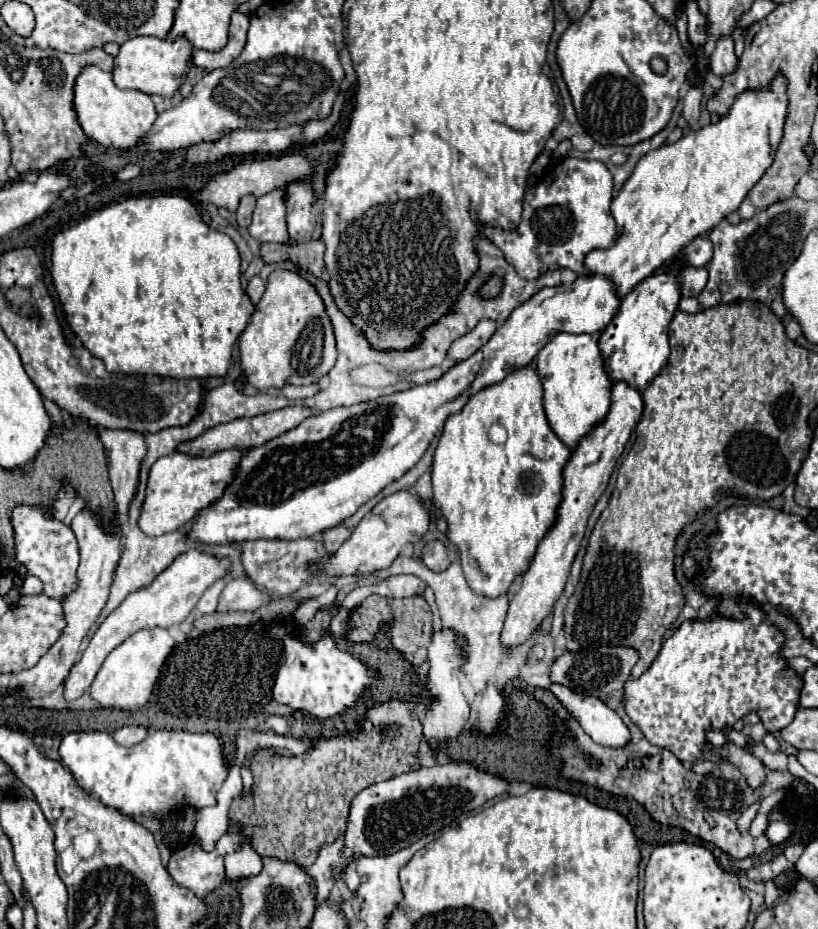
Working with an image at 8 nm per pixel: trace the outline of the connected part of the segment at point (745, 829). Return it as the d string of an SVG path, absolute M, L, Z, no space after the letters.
M757 801L755 805L751 805L751 807L747 809L747 813L743 813L743 817L737 819L737 831L739 831L741 835L749 833L749 827L751 827L751 821L755 819L755 815L757 815L757 809L759 809L759 801Z

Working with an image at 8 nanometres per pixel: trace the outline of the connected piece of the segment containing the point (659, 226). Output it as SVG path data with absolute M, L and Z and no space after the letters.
M775 75L771 83L763 89L747 89L739 93L729 107L729 113L723 115L717 123L711 123L699 131L685 133L677 143L661 145L655 151L649 151L639 159L631 177L623 185L621 193L611 203L611 213L617 221L619 239L613 247L603 251L591 251L585 257L585 267L589 273L607 275L617 285L619 297L625 297L635 285L645 277L653 275L657 267L681 253L681 249L695 237L709 233L721 219L737 211L749 189L763 177L771 167L777 147L783 139L783 129L787 121L787 79L785 75Z

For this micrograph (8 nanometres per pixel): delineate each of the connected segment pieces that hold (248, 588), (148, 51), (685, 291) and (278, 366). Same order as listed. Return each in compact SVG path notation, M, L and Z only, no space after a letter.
M233 577L219 597L217 611L257 611L269 601L271 595L257 587L249 577Z
M131 37L121 43L119 53L113 57L113 83L119 89L137 89L143 93L157 93L171 97L185 81L185 73L189 69L191 45L185 37L177 41L157 39L157 37Z
M685 267L679 271L679 285L681 297L697 297L707 283L707 269L693 269Z
M279 269L273 271L267 279L265 293L255 307L255 313L251 315L245 331L239 337L239 353L241 353L241 369L247 377L247 381L257 387L259 391L265 391L269 387L283 387L285 383L291 385L311 385L321 375L329 373L337 359L337 347L335 347L335 333L331 319L325 311L325 303L317 289L303 279L297 271Z

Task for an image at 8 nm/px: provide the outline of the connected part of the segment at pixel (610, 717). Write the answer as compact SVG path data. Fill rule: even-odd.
M551 683L549 691L557 697L557 701L579 721L583 731L599 745L607 747L623 747L629 741L629 731L623 721L611 711L601 699L585 697L573 693L569 687Z

